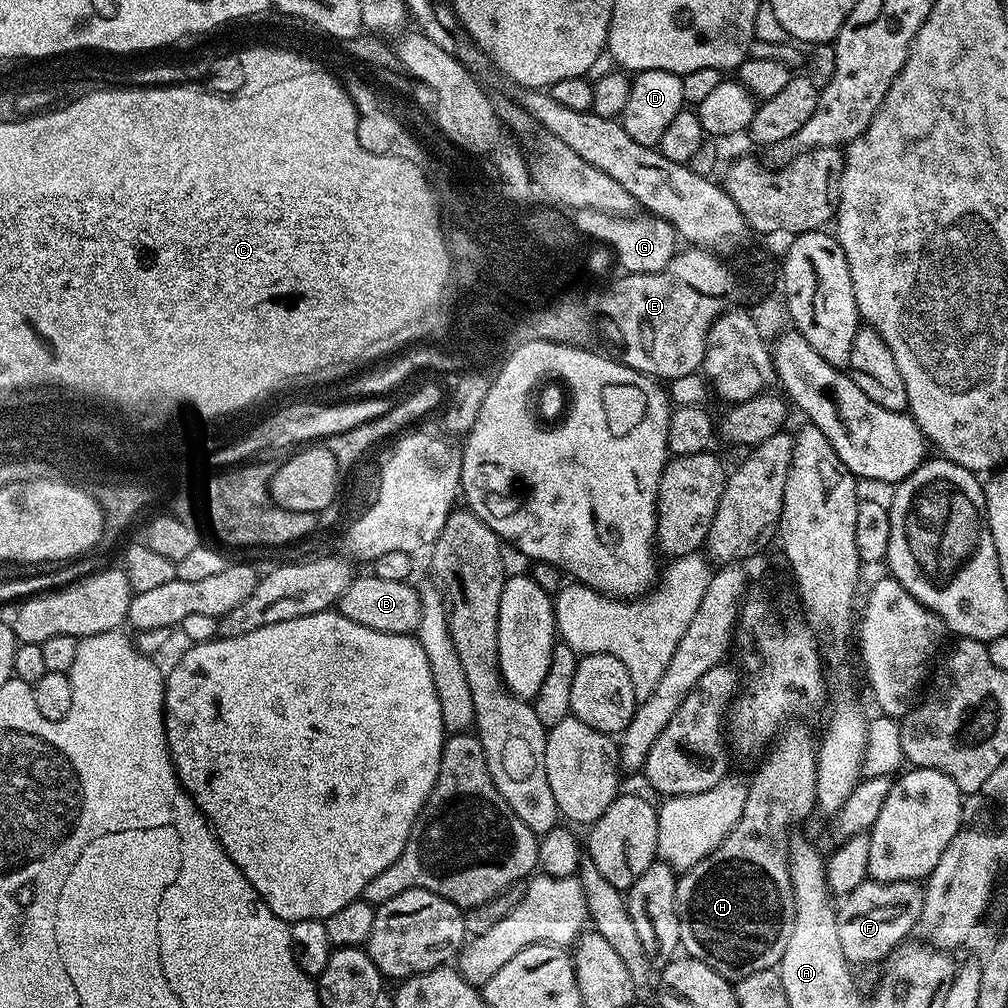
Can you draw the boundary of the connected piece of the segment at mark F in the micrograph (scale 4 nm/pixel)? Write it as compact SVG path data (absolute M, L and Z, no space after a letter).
M869 878L862 886L849 892L839 901L836 914L838 938L848 963L859 966L891 957L911 937L908 935L917 931L923 901L923 887L914 880L879 884Z

